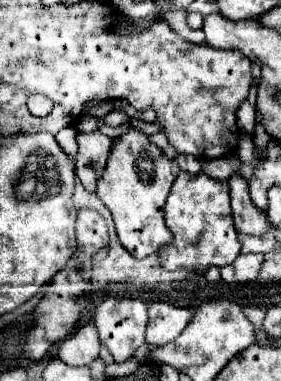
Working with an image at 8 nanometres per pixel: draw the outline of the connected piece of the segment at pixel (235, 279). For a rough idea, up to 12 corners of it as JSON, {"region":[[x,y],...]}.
{"region":[[240,255],[222,267],[226,283],[250,283],[264,255]]}

